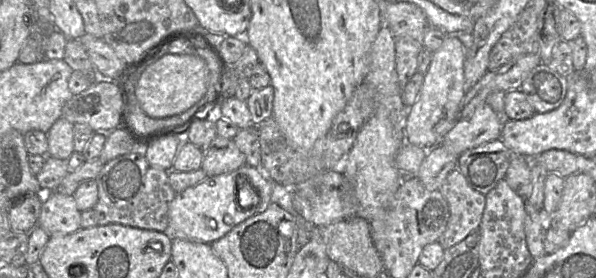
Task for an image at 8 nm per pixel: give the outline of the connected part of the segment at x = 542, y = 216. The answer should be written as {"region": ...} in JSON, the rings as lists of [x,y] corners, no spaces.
{"region":[[[525,199],[524,225],[527,247],[533,260],[547,254],[544,241],[551,227],[551,215],[544,208],[537,210]]]}

